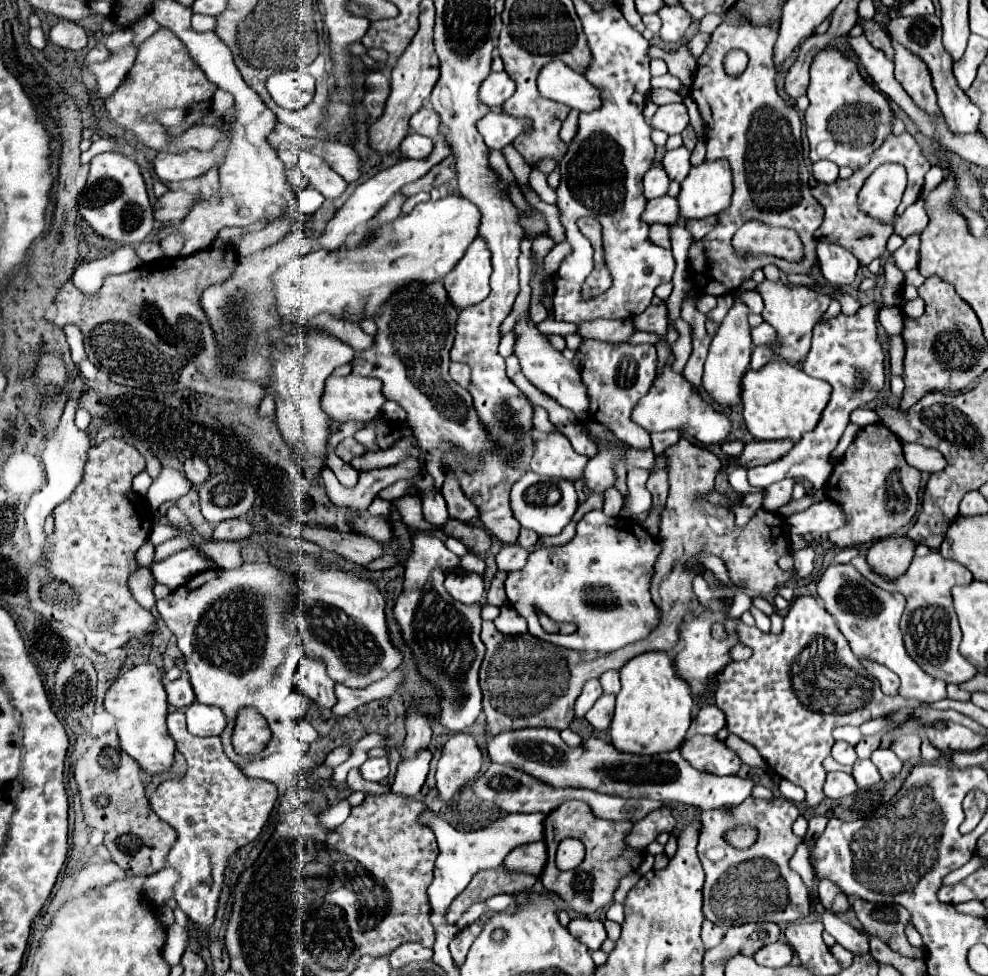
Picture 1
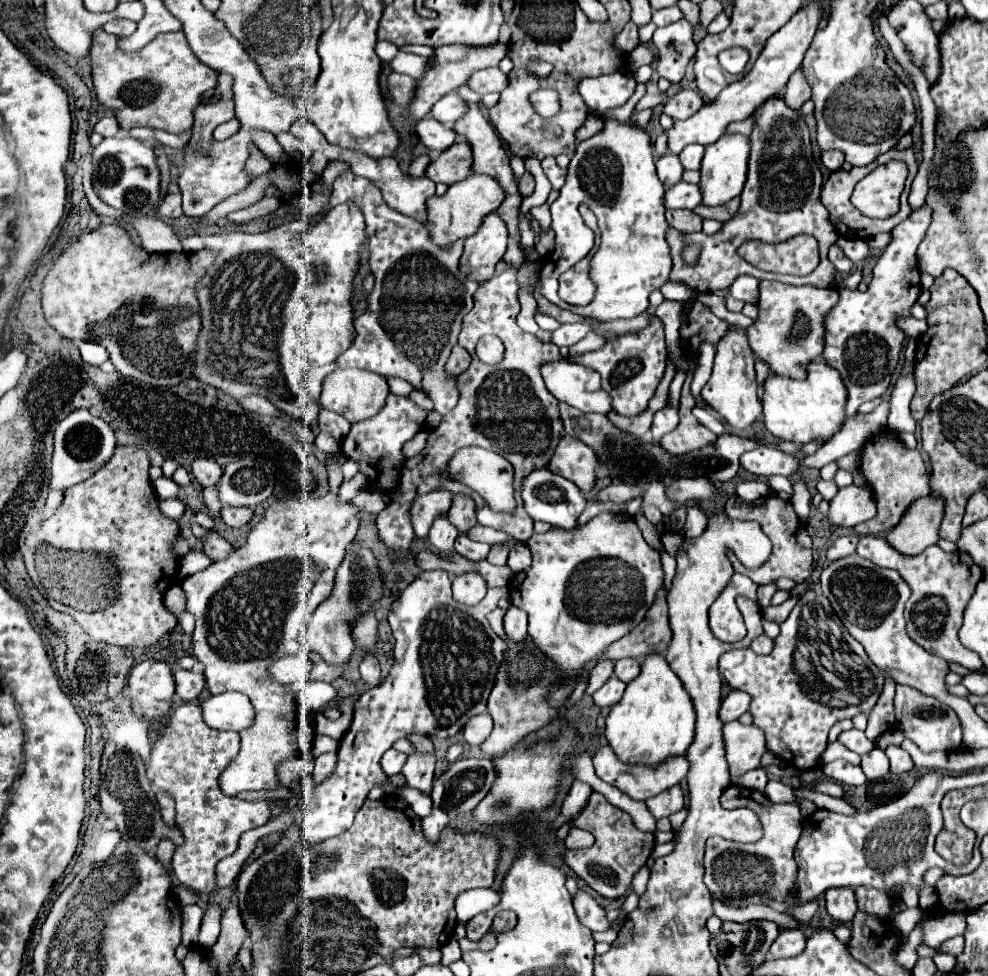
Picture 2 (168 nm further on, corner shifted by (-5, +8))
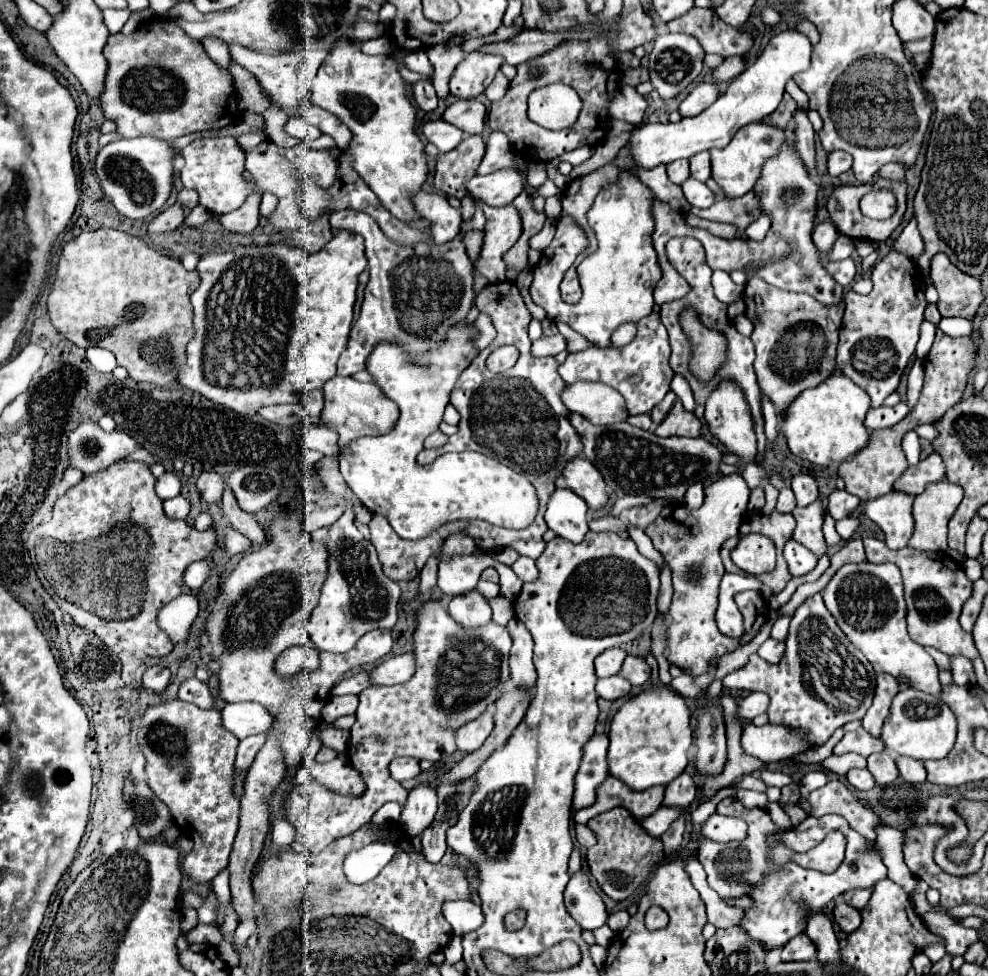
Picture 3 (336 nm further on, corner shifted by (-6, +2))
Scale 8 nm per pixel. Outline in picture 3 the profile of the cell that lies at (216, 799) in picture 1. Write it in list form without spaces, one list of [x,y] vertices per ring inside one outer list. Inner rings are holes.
[[[176,698],[154,704],[144,712],[138,744],[146,756],[148,786],[168,806],[176,824],[188,826],[200,838],[182,862],[184,872],[196,882],[210,882],[228,866],[238,832],[240,802],[232,792],[238,738],[222,726],[218,710],[200,710]]]

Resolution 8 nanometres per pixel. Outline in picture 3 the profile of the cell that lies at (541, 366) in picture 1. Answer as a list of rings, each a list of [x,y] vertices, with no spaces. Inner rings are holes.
[[[576,382],[566,386],[562,402],[570,412],[578,412],[600,426],[624,422],[628,418],[624,398],[600,382]]]

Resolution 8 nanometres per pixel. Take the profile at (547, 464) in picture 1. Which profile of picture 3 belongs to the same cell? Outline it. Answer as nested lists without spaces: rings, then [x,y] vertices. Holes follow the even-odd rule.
[[[586,458],[570,460],[564,466],[560,478],[556,480],[556,486],[568,488],[574,494],[578,494],[580,498],[584,498],[584,502],[590,506],[590,510],[600,510],[608,502],[606,482],[604,482],[602,474]]]

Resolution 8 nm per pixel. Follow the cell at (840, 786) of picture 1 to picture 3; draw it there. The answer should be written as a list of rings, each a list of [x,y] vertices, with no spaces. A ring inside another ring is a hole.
[[[864,768],[864,770],[850,770],[848,774],[846,774],[846,778],[848,778],[848,782],[854,786],[854,788],[858,788],[858,790],[870,790],[870,788],[874,788],[874,778],[872,778],[872,774]]]

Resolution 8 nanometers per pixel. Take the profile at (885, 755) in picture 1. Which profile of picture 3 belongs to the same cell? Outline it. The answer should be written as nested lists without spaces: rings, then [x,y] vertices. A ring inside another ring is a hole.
[[[898,758],[896,764],[898,764],[898,770],[900,770],[900,776],[906,782],[916,784],[916,782],[924,782],[926,780],[926,770],[924,770],[924,764],[920,760],[914,760],[914,758]]]

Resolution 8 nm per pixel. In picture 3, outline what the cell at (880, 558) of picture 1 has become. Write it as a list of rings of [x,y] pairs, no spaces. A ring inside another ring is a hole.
[[[948,480],[928,484],[914,500],[916,530],[908,546],[928,552],[946,552],[948,522],[964,498],[964,488]]]

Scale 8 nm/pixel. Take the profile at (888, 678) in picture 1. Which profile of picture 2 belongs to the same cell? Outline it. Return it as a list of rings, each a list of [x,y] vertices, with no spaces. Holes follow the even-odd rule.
[[[897,684],[895,712],[897,712],[897,726],[905,732],[905,738],[913,740],[925,752],[955,750],[959,744],[963,744],[963,726],[959,722],[959,716],[955,714],[955,710],[941,704],[937,698],[923,696],[911,686]]]

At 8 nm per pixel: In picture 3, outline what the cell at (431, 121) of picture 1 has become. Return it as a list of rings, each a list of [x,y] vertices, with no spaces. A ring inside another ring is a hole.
[[[456,100],[444,112],[444,120],[456,124],[464,134],[480,134],[484,130],[486,106],[478,100]]]

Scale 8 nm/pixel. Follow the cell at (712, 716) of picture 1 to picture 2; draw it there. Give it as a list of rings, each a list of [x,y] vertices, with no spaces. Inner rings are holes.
[[[731,690],[723,702],[721,702],[721,708],[719,708],[719,720],[725,724],[725,722],[731,722],[731,720],[737,720],[743,712],[747,712],[749,708],[749,702],[751,702],[751,696],[747,696],[747,692],[735,692]]]

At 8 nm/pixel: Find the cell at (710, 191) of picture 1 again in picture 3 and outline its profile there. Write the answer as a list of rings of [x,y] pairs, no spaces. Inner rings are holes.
[[[752,122],[748,126],[742,126],[732,142],[726,148],[712,148],[712,178],[718,182],[718,186],[726,192],[728,198],[738,198],[750,192],[760,178],[762,166],[768,158],[776,156],[780,152],[780,146],[784,144],[784,130],[766,122]],[[770,138],[770,142],[766,142]]]

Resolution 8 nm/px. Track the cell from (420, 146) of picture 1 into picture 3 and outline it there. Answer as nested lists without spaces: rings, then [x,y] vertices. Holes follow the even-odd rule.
[[[430,120],[430,122],[426,122],[424,124],[424,136],[426,136],[428,142],[438,146],[440,154],[444,154],[448,150],[454,150],[460,144],[460,140],[464,138],[464,134],[456,126],[448,124],[446,120]]]

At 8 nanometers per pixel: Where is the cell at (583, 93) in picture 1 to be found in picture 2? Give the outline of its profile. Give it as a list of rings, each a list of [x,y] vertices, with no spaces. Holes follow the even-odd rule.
[[[613,72],[597,78],[583,78],[577,84],[577,92],[583,96],[589,112],[603,114],[605,110],[623,106],[635,90],[635,78],[631,72]]]

